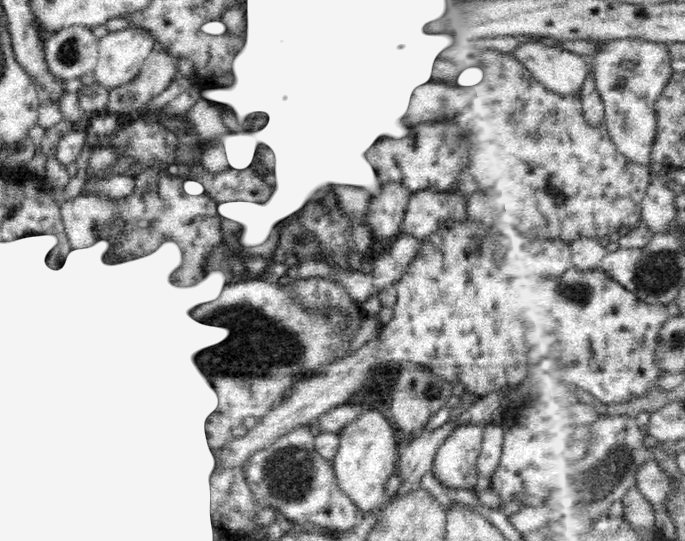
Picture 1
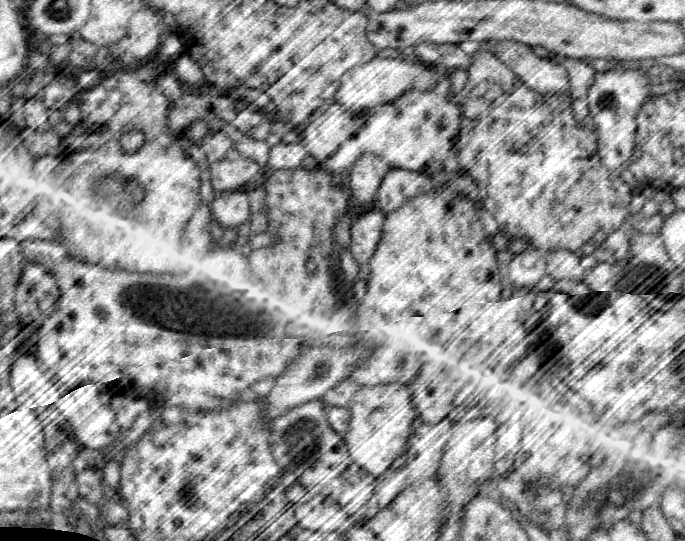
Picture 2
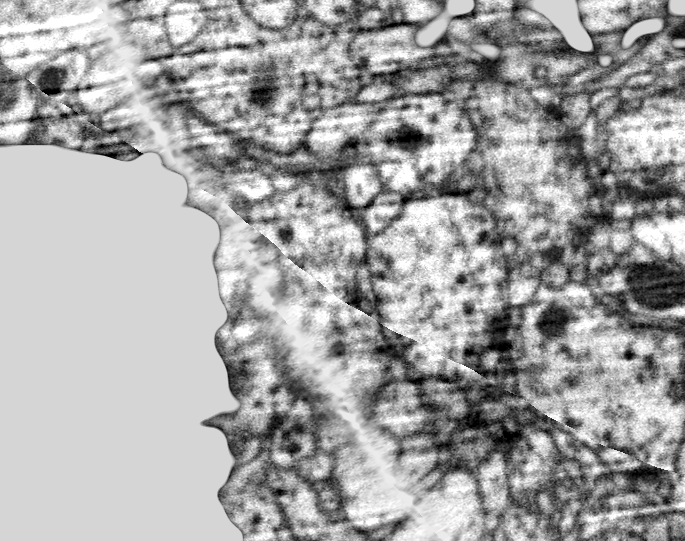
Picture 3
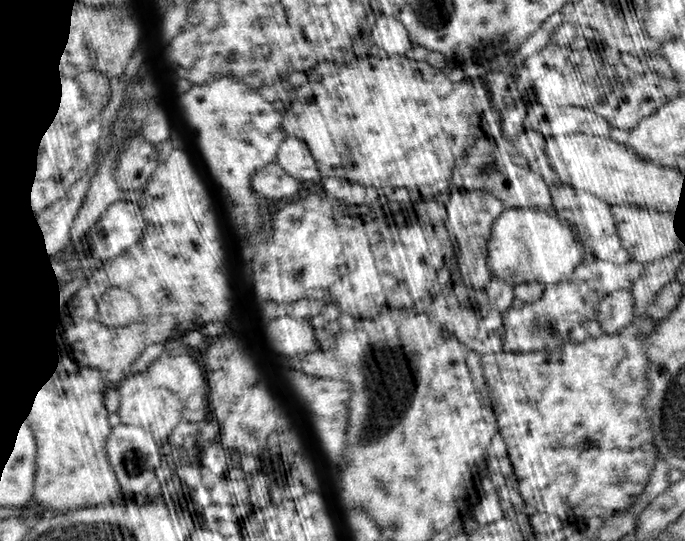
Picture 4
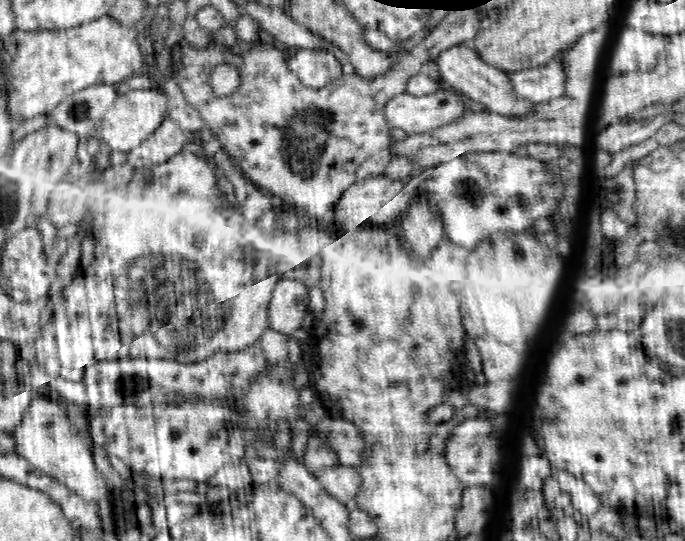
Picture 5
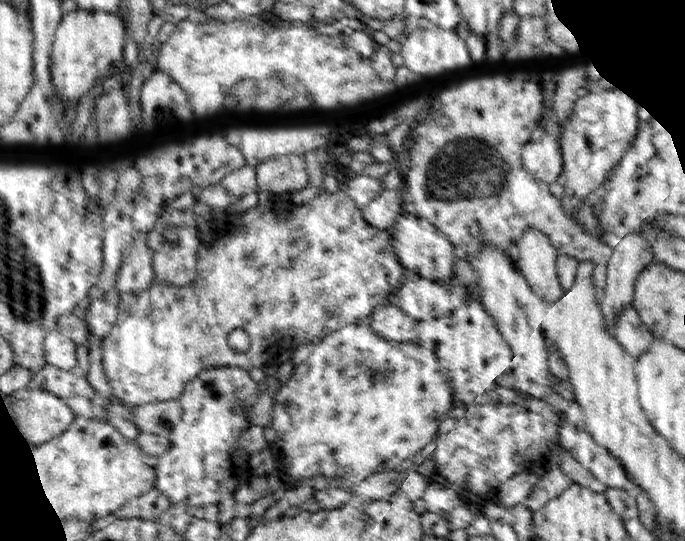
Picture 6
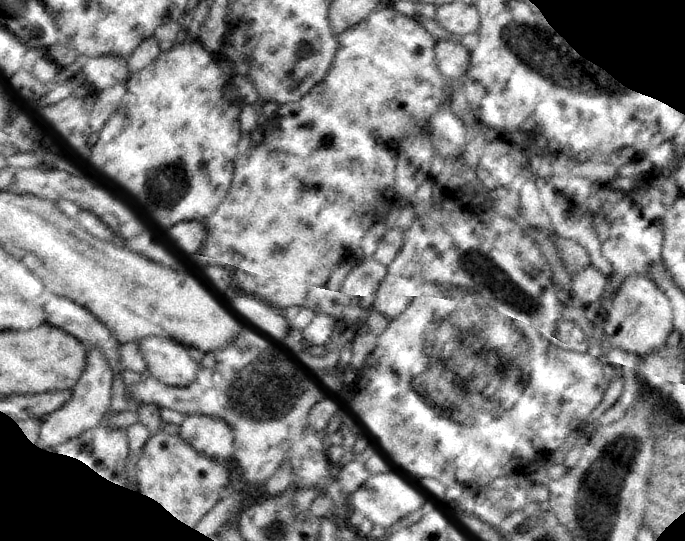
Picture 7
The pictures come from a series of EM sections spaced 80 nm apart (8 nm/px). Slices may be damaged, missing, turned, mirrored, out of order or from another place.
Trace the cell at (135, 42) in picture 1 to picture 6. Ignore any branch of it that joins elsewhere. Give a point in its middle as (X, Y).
(439, 55)

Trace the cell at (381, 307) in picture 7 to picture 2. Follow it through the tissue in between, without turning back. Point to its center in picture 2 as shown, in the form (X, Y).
(233, 211)

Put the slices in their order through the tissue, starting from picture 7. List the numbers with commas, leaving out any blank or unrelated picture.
7, 6, 5, 3, 4, 2, 1

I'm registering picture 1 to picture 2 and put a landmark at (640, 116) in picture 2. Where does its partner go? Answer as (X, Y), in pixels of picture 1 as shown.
(654, 103)

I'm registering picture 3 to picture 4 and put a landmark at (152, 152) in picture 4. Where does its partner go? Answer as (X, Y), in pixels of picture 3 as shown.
(343, 19)

